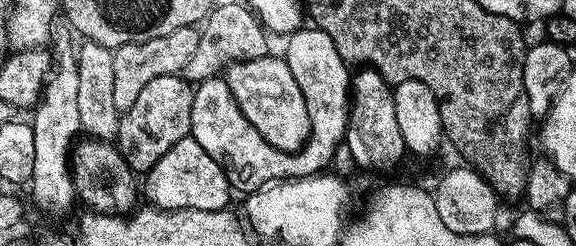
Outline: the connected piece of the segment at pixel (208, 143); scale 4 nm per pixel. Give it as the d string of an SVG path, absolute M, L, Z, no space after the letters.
M299 28L285 39L286 51L284 57L288 68L292 68L292 76L296 76L296 84L300 84L300 92L304 92L304 104L308 108L308 120L310 121L310 139L306 141L301 150L293 152L281 150L278 154L272 154L268 148L254 148L256 142L238 142L238 113L239 106L231 96L230 89L226 86L223 77L209 78L199 83L194 90L192 108L190 109L190 136L200 144L208 156L216 160L229 180L231 189L240 194L254 193L260 187L271 182L286 181L292 178L307 178L313 174L323 173L326 166L334 158L334 153L340 150L346 137L346 121L350 115L350 80L351 71L348 64L336 52L332 40L323 30L317 28Z

